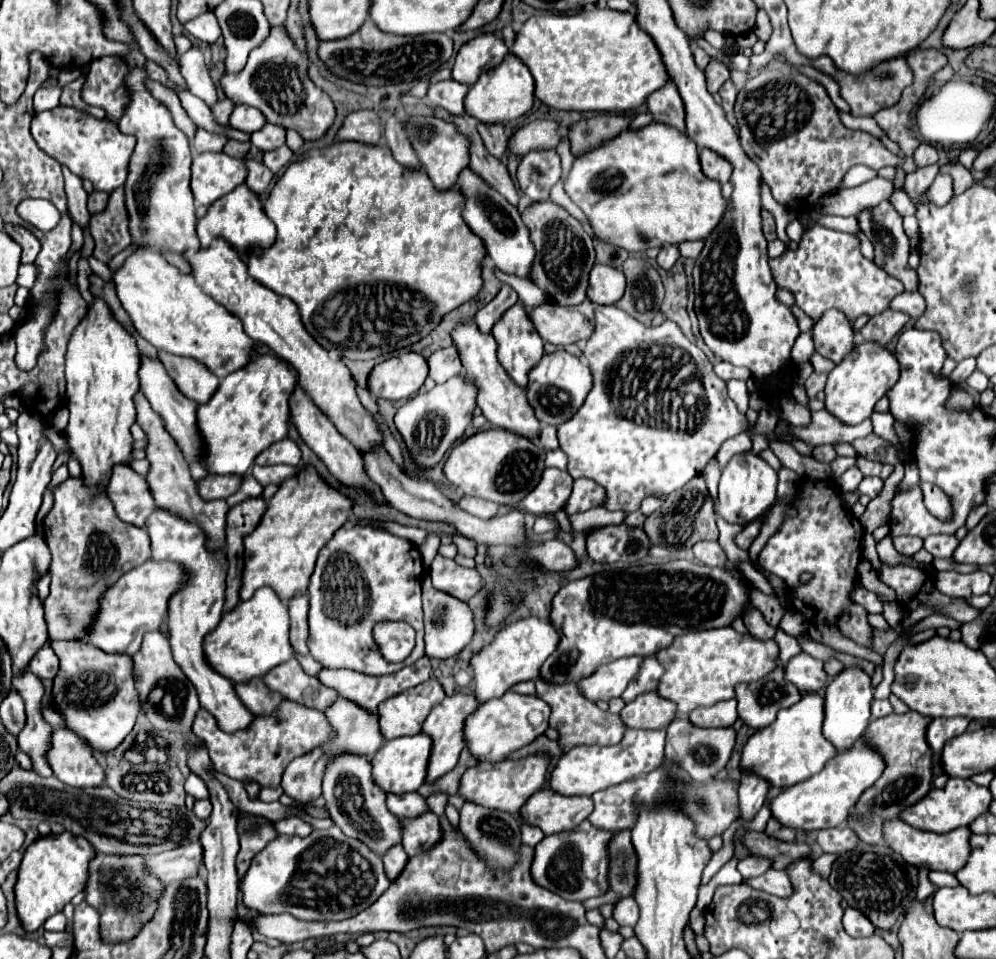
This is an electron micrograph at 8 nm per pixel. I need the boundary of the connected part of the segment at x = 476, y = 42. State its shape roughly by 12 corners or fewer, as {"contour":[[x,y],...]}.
{"contour":[[481,34],[461,46],[451,76],[473,86],[509,50]]}

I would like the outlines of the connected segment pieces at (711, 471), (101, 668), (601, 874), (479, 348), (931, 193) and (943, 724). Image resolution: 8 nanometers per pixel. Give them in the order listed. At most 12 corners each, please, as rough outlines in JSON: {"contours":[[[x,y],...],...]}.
{"contours":[[[715,458],[705,466],[701,476],[709,494],[717,502],[721,466]],[[55,640],[53,704],[95,750],[117,748],[141,700],[133,658]],[[589,820],[535,846],[533,880],[585,902],[609,890],[609,840]],[[473,320],[451,340],[477,406],[493,426],[525,438],[539,422],[499,364],[495,338]],[[937,174],[927,188],[925,202],[947,204],[953,196],[953,178]],[[935,718],[927,742],[939,756],[947,740],[963,734],[971,720]]]}

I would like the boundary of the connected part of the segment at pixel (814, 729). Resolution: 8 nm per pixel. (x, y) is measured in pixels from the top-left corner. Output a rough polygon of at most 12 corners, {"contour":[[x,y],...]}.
{"contour":[[807,692],[743,748],[741,768],[793,786],[837,754]]}

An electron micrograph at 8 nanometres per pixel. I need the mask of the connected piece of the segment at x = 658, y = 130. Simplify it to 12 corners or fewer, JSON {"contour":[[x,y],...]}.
{"contour":[[661,122],[577,156],[563,184],[603,244],[703,240],[727,210]]}

